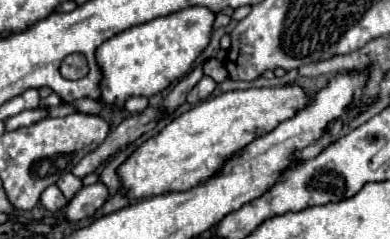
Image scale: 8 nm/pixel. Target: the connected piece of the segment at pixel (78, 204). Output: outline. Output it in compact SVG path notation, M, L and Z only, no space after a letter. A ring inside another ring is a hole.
M88 174L84 182L84 188L66 206L66 218L72 222L90 218L108 198L108 188L98 182L98 174Z

